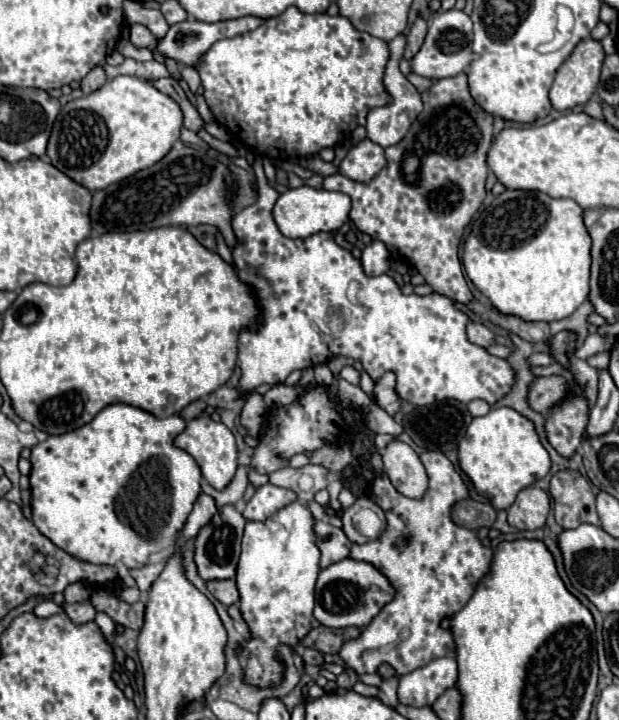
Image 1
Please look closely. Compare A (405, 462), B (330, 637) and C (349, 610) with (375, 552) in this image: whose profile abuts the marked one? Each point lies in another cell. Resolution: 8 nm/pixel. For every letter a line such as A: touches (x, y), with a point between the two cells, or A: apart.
A: touches (401, 492)
B: touches (349, 640)
C: touches (385, 577)

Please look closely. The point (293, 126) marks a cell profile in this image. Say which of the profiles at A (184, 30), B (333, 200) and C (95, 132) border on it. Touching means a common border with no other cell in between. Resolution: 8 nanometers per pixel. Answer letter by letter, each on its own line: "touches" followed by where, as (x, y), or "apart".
A: touches (228, 37)
B: apart
C: apart

